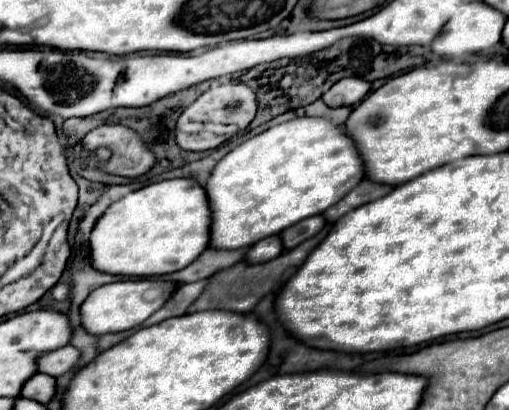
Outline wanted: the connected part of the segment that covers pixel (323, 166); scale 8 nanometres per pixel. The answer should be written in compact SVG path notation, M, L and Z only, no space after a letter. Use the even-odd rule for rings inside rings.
M321 117L275 125L229 151L211 171L205 193L211 211L209 247L241 249L285 227L321 215L363 179L363 163L343 127Z

